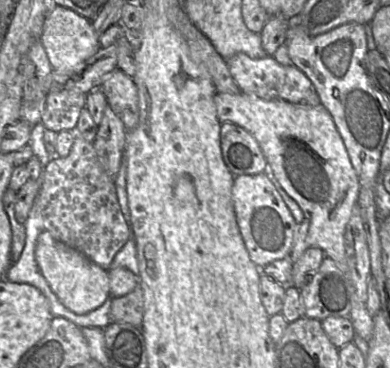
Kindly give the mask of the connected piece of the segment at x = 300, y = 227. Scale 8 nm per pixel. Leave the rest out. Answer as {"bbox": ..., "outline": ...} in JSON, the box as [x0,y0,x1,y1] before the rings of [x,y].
{"bbox":[214,92,360,278],"outline":[[[243,92],[237,94],[216,93],[214,102],[221,124],[231,122],[252,134],[266,158],[267,172],[270,177],[275,177],[278,180],[282,188],[297,202],[304,213],[304,219],[297,224],[294,233],[290,252],[293,263],[307,248],[317,246],[324,251],[326,256],[335,261],[347,278],[344,233],[352,208],[358,200],[360,180],[329,111],[322,104],[308,106],[293,104],[281,99],[264,100]]]}

